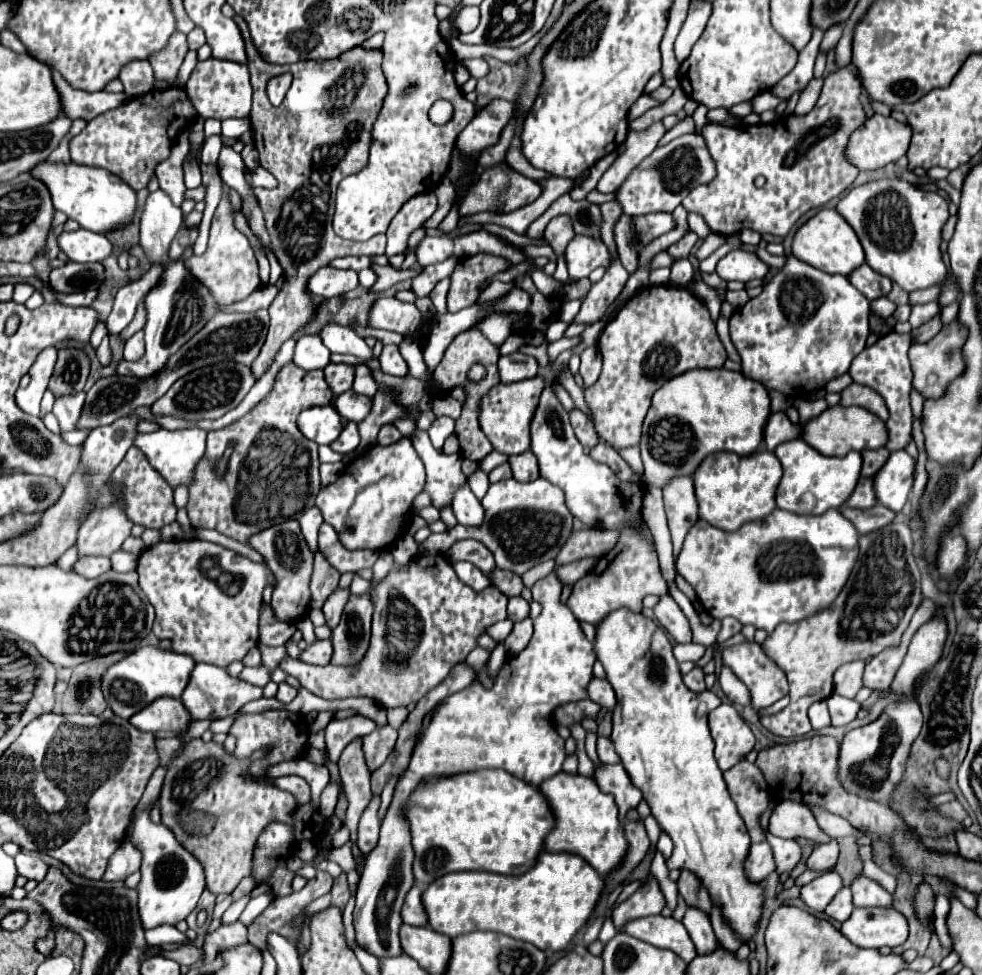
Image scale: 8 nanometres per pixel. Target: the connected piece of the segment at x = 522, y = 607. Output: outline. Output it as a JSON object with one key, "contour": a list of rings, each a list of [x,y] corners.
{"contour":[[[516,596],[516,598],[508,600],[508,618],[512,622],[524,620],[524,618],[528,618],[528,614],[530,614],[530,604],[522,596]]]}

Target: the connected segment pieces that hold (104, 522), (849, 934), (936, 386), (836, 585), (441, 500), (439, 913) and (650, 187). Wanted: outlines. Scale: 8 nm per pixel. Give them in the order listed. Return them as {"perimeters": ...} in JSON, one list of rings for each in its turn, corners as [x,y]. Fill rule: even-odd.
{"perimeters":[[[[120,502],[110,508],[92,512],[92,516],[88,516],[86,524],[82,524],[78,532],[78,558],[112,556],[130,536],[130,528],[132,522],[124,516]]],[[[854,908],[852,916],[842,924],[842,934],[860,948],[898,946],[908,938],[908,922],[896,908]]],[[[950,322],[946,328],[942,328],[930,342],[926,344],[916,344],[910,348],[910,364],[912,364],[913,380],[912,387],[923,398],[939,398],[940,392],[944,392],[944,384],[948,384],[948,380],[954,380],[956,376],[960,376],[960,368],[964,368],[960,364],[960,352],[956,352],[956,348],[960,348],[960,344],[964,342],[964,328],[960,328],[960,324]]],[[[776,508],[762,522],[748,522],[734,534],[698,520],[688,532],[684,546],[676,558],[676,570],[696,590],[700,604],[712,618],[722,620],[726,616],[732,616],[742,624],[764,628],[770,634],[778,624],[800,622],[804,618],[816,616],[836,600],[858,560],[858,538],[860,534],[856,532],[854,524],[846,520],[838,510],[818,518],[792,516],[792,512]]],[[[416,430],[414,448],[426,466],[426,486],[424,490],[430,494],[432,504],[442,508],[452,502],[452,492],[466,480],[460,470],[460,454],[440,454],[426,432]]],[[[544,850],[540,852],[536,866],[522,876],[496,876],[490,872],[452,872],[448,876],[440,876],[440,880],[434,880],[422,894],[422,904],[426,908],[430,928],[438,934],[450,936],[452,940],[468,932],[490,930],[530,942],[540,950],[562,952],[572,944],[576,934],[588,926],[600,898],[604,896],[604,890],[606,882],[586,860],[580,860],[580,856],[552,854]]],[[[692,132],[672,140],[666,146],[658,146],[648,158],[640,162],[638,168],[626,178],[626,182],[618,188],[616,200],[620,200],[624,214],[640,216],[650,212],[672,212],[684,196],[696,186],[708,184],[716,178],[716,164],[706,148],[702,134]]]]}

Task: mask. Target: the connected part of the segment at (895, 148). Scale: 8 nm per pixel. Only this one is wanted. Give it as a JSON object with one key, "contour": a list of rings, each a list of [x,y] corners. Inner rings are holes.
{"contour":[[[874,114],[872,118],[868,118],[850,136],[850,142],[848,142],[848,148],[846,148],[846,156],[860,170],[876,170],[876,168],[882,168],[882,166],[886,166],[890,162],[896,162],[900,156],[904,156],[908,146],[910,146],[910,140],[912,140],[912,128],[908,124],[898,122],[892,116]]]}

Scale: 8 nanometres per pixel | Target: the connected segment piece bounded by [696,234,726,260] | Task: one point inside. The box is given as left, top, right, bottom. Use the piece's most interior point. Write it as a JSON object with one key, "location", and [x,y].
{"location":[714,241]}

